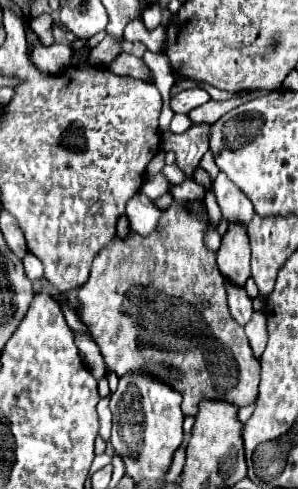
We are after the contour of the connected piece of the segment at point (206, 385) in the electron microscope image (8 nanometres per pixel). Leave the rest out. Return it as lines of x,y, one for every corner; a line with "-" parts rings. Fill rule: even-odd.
175,201
169,209
163,211
161,221
159,221
157,229
155,229
151,235
141,237
139,233
129,233
125,239
117,239
115,243
111,243
111,247
103,247
103,251
99,251
99,255
95,257
95,263
93,263
93,267
91,267
89,281
79,289
79,311
77,311
77,315
79,315
79,319
89,327
93,339
97,341
97,345
99,345
99,349
101,349
101,353
103,353
103,359
105,359
105,363
107,363
107,371
115,371
117,375
125,375
127,371
133,371
133,369
135,369
135,371
139,371
139,369
151,371
155,377
163,379
165,383
171,383
171,387
175,387
175,389
181,391
181,395
183,395
183,405
181,405
181,409
183,409
185,415
195,415
195,413
197,413
197,403
199,403
203,397
207,397
207,399
225,399
225,401
231,401
231,403
235,403
235,405
239,405
239,407
245,407
245,405
249,405
249,403
257,397
257,387
259,387
260,383
260,363
257,361
257,357
253,355
253,349
251,349
251,345
249,345
249,339
247,339
247,335
245,335
245,329
239,327
239,325
233,321
231,313
229,313
227,293
225,293
225,285
223,285
223,283
225,283
225,277
221,275
221,271
219,271
219,267
217,267
215,253
209,251
209,249
205,247
205,243
203,243
203,231
205,231
205,229
207,229
207,223
205,223
203,219
195,217
193,213
189,213
189,209
185,207
185,203
-
137,285
143,285
143,287
149,287
149,289
143,289
143,291
141,291
143,295
141,295
141,297
135,297
135,287
137,287
-
183,303
193,305
193,307
201,313
201,321
203,321
205,325
201,325
197,331
183,331
-
183,337
191,337
191,339
199,341
199,345
193,347
193,349
185,349
185,351
183,351

